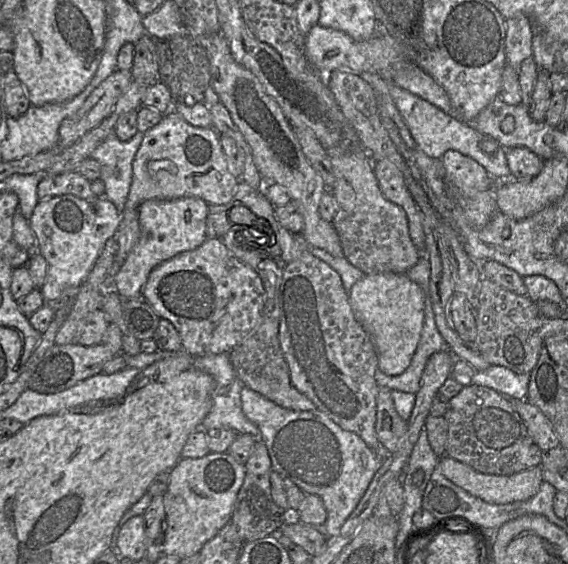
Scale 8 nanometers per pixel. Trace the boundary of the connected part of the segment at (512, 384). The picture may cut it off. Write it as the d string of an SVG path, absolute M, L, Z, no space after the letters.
M503 366L477 371L472 385L491 388L509 399L526 400L530 374L517 374Z

